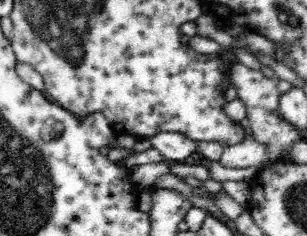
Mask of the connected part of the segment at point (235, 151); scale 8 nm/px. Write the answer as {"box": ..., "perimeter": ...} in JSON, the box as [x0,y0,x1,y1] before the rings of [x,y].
{"box":[217,137,268,169],"perimeter":[[[254,137],[249,138],[241,144],[234,147],[226,147],[217,163],[224,168],[245,169],[249,166],[268,164],[267,152],[260,143],[256,143]]]}

